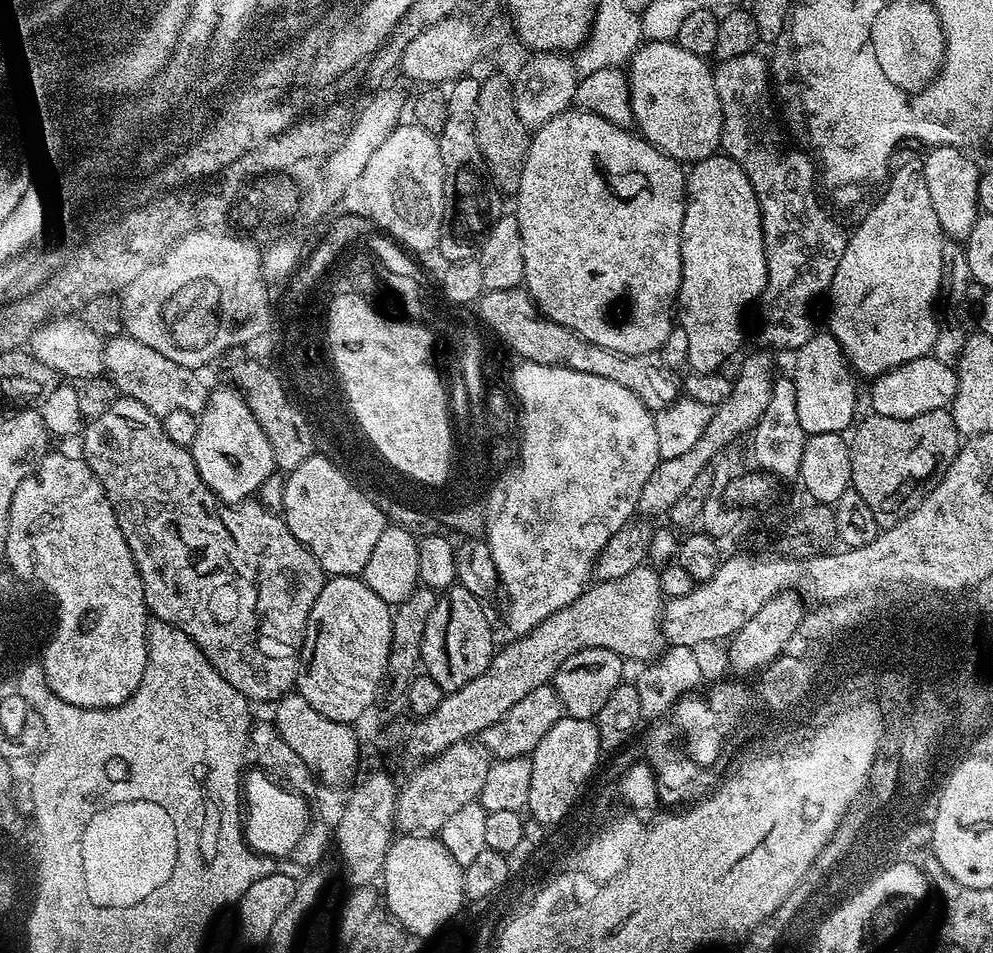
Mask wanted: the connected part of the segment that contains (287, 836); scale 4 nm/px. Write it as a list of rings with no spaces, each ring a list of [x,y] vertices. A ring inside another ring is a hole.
[[[259,768],[249,769],[242,778],[242,827],[244,839],[247,844],[256,852],[269,856],[275,860],[286,859],[286,853],[298,840],[302,828],[304,828],[304,806],[296,796],[286,794],[286,788],[278,783],[268,773]]]

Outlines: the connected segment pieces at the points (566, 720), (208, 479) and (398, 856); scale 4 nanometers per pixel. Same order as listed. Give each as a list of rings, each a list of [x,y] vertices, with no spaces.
[[[567,714],[561,715],[560,720],[546,730],[542,742],[538,742],[530,754],[532,769],[527,807],[530,816],[547,826],[559,825],[564,820],[563,816],[571,810],[572,803],[581,799],[585,791],[584,783],[591,778],[600,756],[602,749],[595,723]]]
[[[239,387],[215,388],[208,394],[204,409],[198,414],[198,434],[191,446],[194,466],[216,499],[236,506],[259,493],[262,482],[277,471],[264,428],[256,421],[251,403]]]
[[[400,834],[388,845],[388,853],[384,859],[384,896],[388,902],[391,917],[399,922],[407,931],[415,929],[415,933],[429,934],[440,924],[444,917],[452,915],[460,902],[460,880],[464,876],[461,864],[450,858],[450,850],[432,834]]]

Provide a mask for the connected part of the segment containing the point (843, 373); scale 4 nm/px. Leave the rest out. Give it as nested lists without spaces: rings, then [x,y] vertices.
[[[819,336],[810,338],[810,342],[795,349],[795,356],[796,365],[790,369],[790,375],[794,382],[798,422],[802,422],[804,433],[808,436],[834,434],[835,432],[847,433],[857,419],[857,377],[844,357],[842,346],[834,338]]]

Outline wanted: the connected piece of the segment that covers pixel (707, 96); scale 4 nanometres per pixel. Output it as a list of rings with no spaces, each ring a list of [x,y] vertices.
[[[650,40],[639,45],[626,68],[635,131],[650,140],[655,148],[681,162],[704,160],[707,156],[717,155],[720,148],[722,102],[718,102],[714,72],[710,64],[708,68],[708,63],[705,57],[690,54],[690,50],[682,50],[680,44],[671,40]]]

